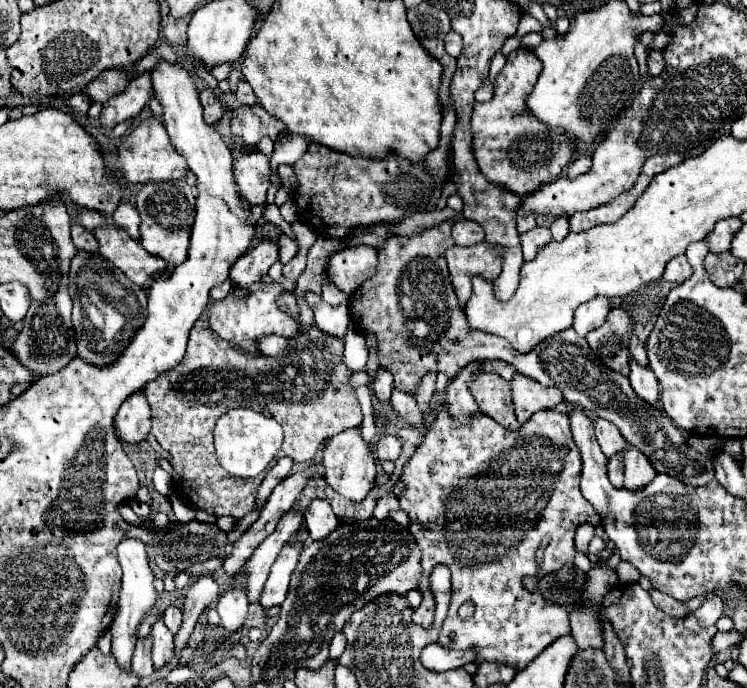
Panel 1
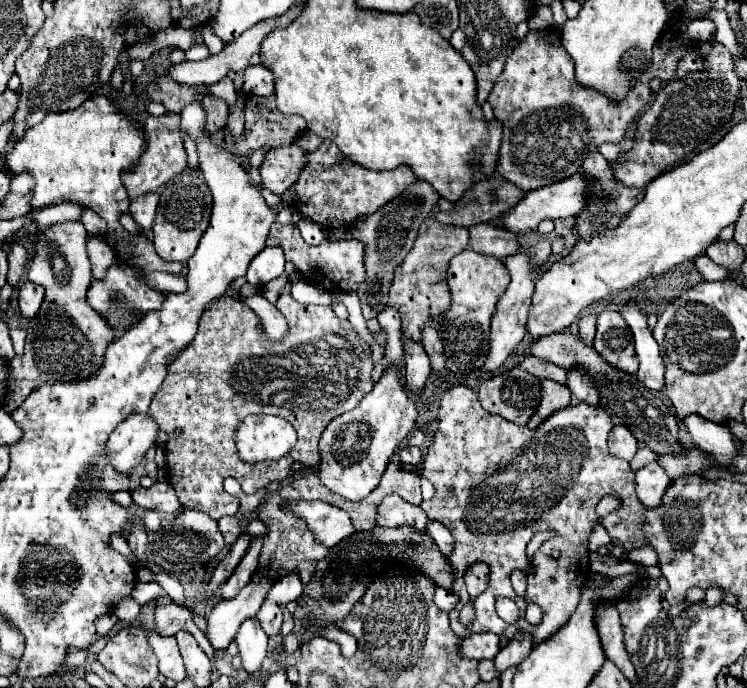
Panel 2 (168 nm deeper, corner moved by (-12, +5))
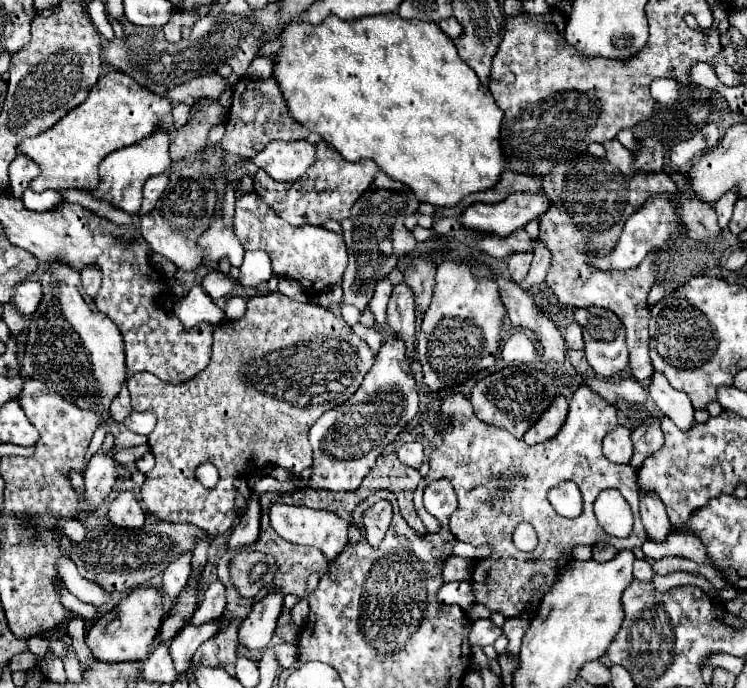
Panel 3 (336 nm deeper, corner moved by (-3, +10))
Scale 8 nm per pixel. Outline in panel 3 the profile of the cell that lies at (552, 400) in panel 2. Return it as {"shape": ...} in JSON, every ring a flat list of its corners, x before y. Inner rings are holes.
{"shape":[[557,394,551,402,551,406,541,414,541,418,525,432,523,440,525,444,537,444,543,442,547,436,553,436,555,432,559,432,565,416,567,416,567,400,563,394]]}

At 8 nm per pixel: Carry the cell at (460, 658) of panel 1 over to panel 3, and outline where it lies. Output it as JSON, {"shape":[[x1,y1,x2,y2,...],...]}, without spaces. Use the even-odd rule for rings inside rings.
{"shape":[[477,620,471,624,471,632,469,632,469,644,471,646,489,646,493,644,499,636,501,636,501,628,493,626,491,620]]}

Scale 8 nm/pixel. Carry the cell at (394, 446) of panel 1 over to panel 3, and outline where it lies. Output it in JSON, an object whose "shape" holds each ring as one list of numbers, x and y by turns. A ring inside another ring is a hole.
{"shape":[[409,442,409,444,403,444,399,450,397,450,397,458,411,466,411,468,419,468,423,462,425,462,425,456,423,456,423,446,419,442]]}

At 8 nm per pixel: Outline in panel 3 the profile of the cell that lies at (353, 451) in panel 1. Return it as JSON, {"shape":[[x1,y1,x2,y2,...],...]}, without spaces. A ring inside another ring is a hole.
{"shape":[[385,336,383,346,375,358,373,368,365,374,363,384,359,390,347,400,347,404,341,404,339,408,333,408,325,412,309,430,309,442,313,446,313,472,309,478,289,478,283,482,281,492,295,492,299,488,323,488,331,492,355,492,363,478,371,472,375,466,375,460,383,452,385,446,389,446,397,434,407,426,407,422,417,414,417,386,411,376,411,366,405,362,405,346,397,336]]}

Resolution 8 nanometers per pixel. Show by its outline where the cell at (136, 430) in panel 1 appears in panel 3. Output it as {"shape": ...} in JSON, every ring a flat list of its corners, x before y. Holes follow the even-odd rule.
{"shape":[[99,450,93,454,93,458,87,464,87,470,83,472,85,478,85,506,83,510,97,510,101,502,107,498,107,494,113,490,113,484,119,476,119,464,113,456,109,456,105,450]]}

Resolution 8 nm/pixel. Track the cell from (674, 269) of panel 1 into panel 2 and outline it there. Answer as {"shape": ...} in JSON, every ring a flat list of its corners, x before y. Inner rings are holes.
{"shape":[[700,255,694,259,696,261,696,269,704,275,706,281,716,281,716,279,726,279,730,275,730,271,722,269,720,265,716,265,708,255]]}

